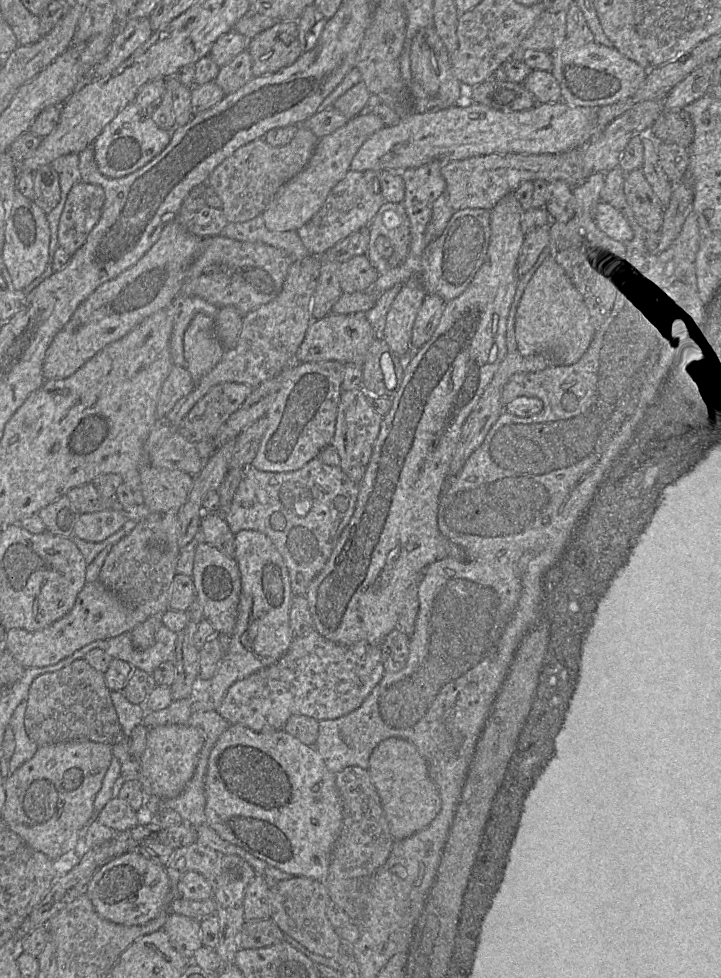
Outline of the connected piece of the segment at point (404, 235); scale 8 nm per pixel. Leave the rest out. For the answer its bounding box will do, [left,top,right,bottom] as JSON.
[369,202,411,266]

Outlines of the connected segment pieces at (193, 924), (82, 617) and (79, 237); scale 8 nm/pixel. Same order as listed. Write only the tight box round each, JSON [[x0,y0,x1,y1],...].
[[163,912,203,961],[6,581,148,668],[58,180,105,255]]

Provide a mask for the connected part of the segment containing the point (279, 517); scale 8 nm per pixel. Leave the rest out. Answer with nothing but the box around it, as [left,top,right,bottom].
[223,457,359,596]

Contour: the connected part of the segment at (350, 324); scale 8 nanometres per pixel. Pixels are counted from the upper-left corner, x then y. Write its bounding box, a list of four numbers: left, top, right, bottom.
[296,312,377,368]

